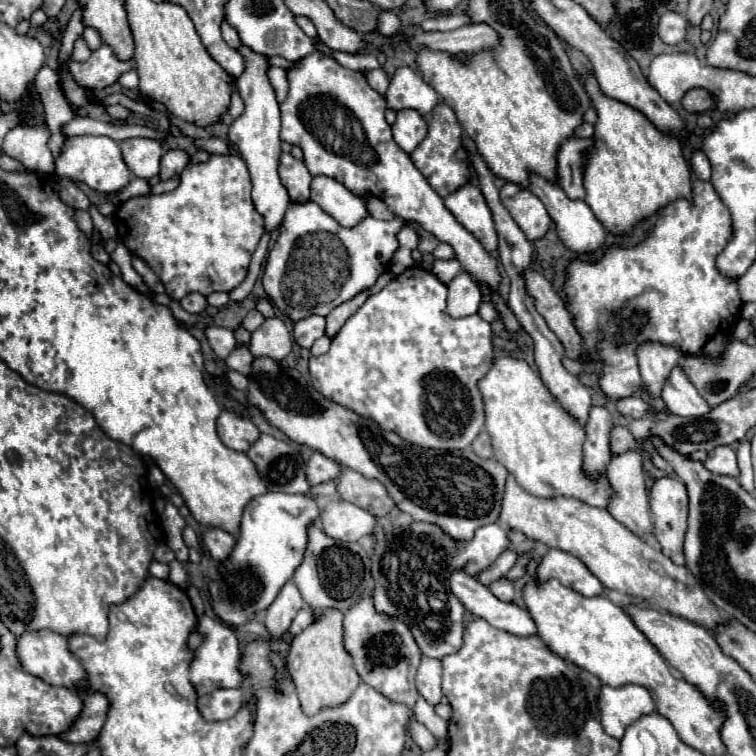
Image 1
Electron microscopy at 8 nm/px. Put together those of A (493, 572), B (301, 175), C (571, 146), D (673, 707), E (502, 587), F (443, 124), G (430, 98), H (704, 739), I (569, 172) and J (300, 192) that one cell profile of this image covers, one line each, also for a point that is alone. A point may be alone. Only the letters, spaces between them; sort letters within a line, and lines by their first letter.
A
B J
C I
D H
E
F
G

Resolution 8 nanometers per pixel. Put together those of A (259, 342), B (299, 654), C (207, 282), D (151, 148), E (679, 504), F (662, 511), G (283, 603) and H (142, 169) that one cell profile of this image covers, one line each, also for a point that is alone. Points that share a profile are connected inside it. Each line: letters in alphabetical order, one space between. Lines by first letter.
A
B
C
D H
E F
G

